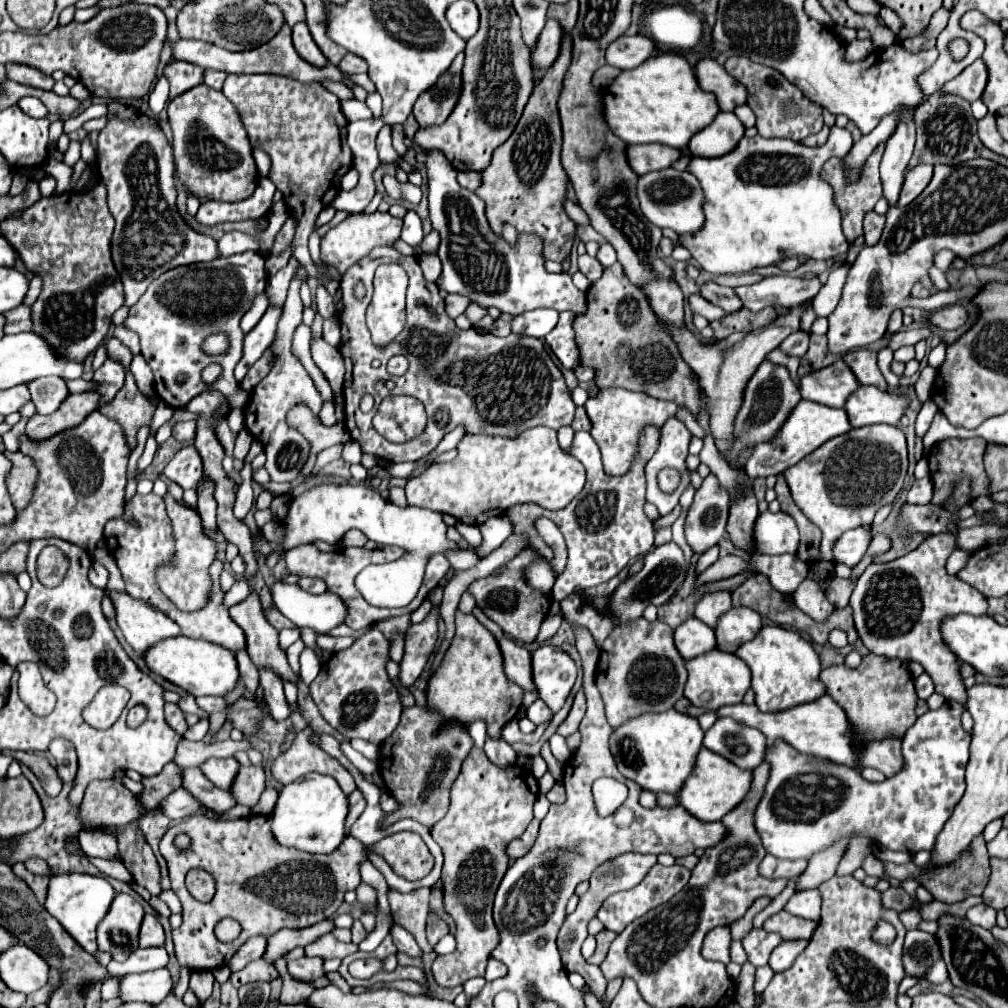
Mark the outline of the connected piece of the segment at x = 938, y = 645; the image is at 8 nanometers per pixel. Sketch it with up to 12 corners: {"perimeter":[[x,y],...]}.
{"perimeter":[[956,536],[870,564],[850,606],[870,652],[920,662],[966,704],[940,626],[988,598],[946,572]]}

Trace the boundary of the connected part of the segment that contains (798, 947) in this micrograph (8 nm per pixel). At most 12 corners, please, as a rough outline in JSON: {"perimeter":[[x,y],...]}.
{"perimeter":[[806,938],[782,940],[770,956],[770,968],[782,972],[808,946]]}

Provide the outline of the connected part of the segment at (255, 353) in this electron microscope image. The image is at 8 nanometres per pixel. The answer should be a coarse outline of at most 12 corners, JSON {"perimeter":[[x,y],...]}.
{"perimeter":[[268,308],[244,336],[236,380],[272,344],[282,308]]}

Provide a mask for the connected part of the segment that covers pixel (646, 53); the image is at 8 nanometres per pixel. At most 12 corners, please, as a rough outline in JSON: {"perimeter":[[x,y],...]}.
{"perimeter":[[626,34],[606,48],[606,62],[632,70],[654,54],[648,36]]}

